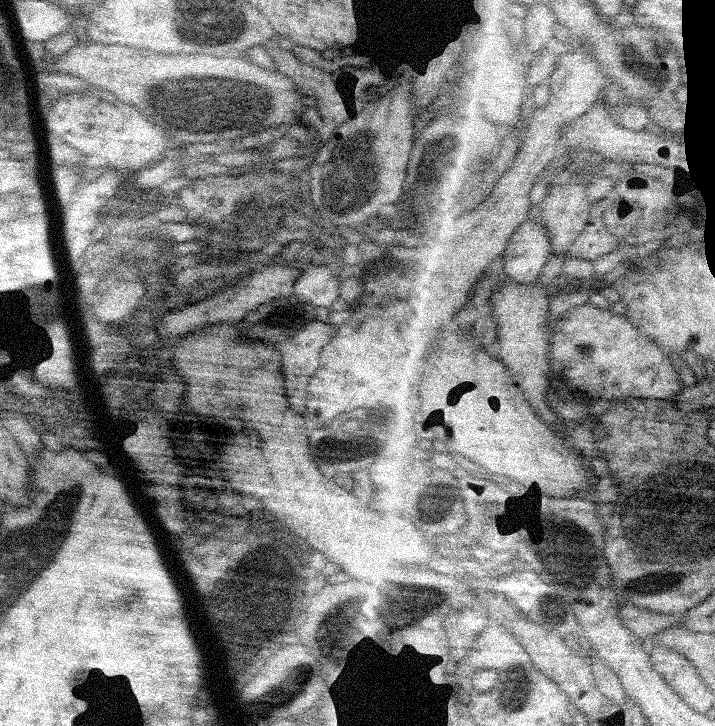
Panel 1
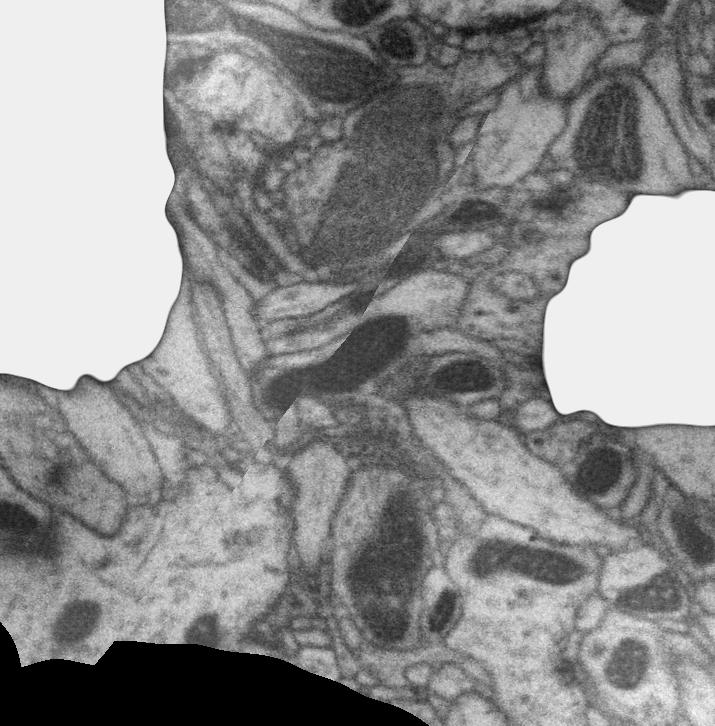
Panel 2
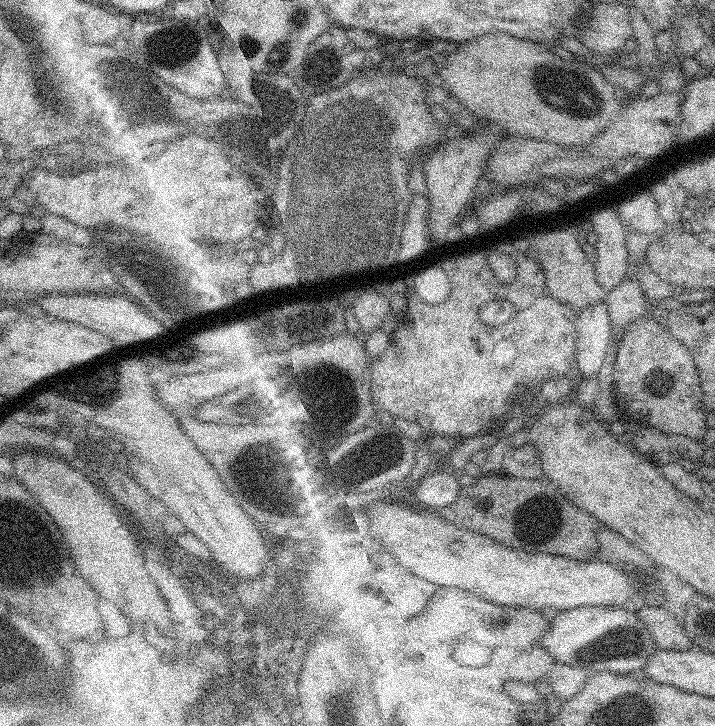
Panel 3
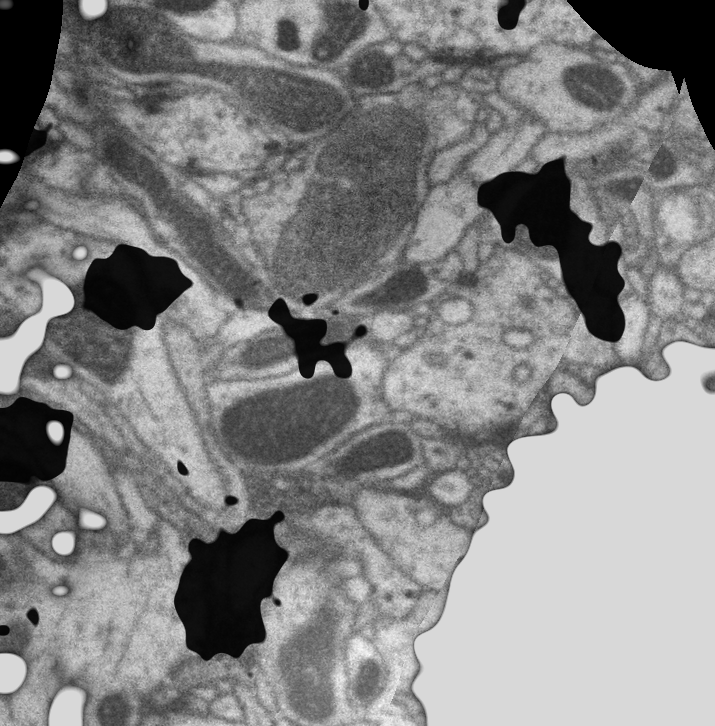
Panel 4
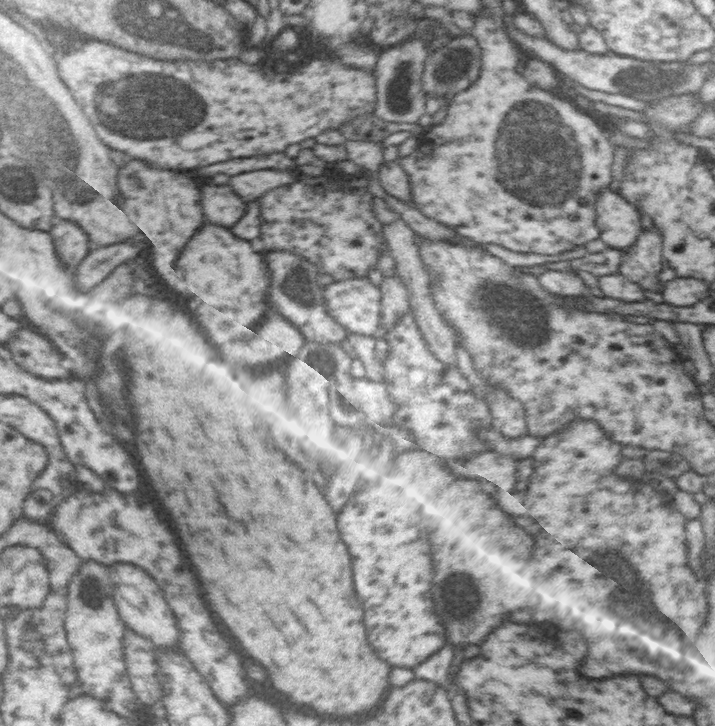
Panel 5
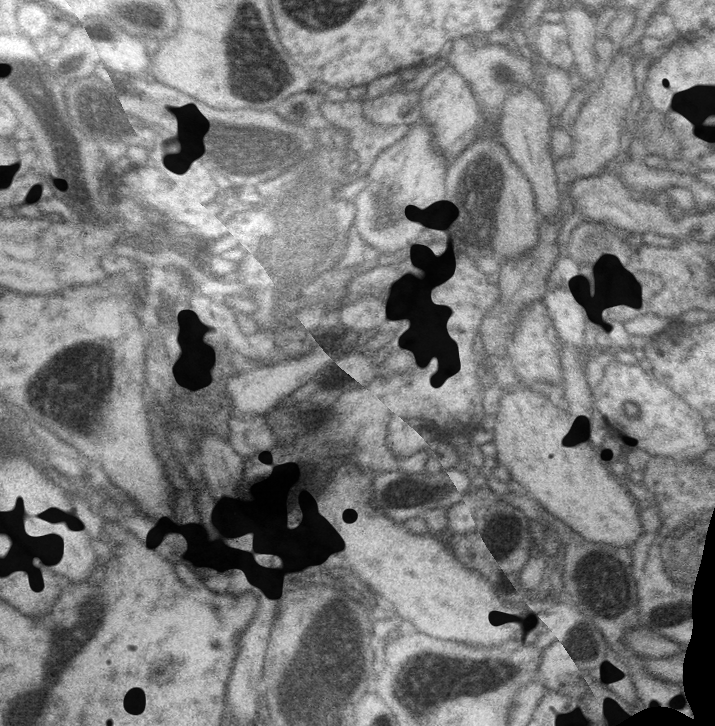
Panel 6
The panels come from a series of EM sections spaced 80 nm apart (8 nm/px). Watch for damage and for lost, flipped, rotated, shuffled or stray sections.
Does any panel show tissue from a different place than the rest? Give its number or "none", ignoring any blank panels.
5

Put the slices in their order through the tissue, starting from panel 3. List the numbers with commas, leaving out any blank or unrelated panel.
3, 4, 2, 6, 1

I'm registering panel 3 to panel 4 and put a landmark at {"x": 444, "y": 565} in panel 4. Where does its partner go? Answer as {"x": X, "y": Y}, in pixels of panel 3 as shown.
{"x": 448, "y": 560}

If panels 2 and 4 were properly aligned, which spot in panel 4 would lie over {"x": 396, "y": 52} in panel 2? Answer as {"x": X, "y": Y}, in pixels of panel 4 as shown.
{"x": 372, "y": 80}

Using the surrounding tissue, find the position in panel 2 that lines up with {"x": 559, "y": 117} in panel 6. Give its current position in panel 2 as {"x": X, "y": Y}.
{"x": 694, "y": 34}

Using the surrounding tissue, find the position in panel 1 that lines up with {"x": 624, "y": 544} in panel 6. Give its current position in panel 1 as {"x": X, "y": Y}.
{"x": 585, "y": 510}

